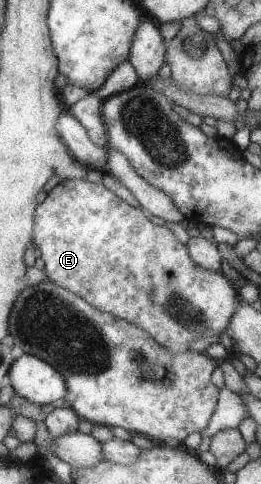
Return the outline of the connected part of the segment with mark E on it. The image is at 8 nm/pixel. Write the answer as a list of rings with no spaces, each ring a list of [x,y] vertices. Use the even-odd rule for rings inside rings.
[[[62,179],[59,184],[56,184],[49,192],[46,193],[44,200],[36,205],[34,209],[34,218],[32,226],[31,244],[38,248],[42,262],[44,262],[44,273],[54,284],[58,284],[65,288],[68,292],[72,292],[76,296],[85,300],[90,306],[98,308],[99,311],[110,313],[112,316],[120,320],[126,320],[128,324],[134,324],[136,328],[140,328],[146,332],[156,344],[160,344],[162,348],[166,348],[168,352],[196,352],[206,354],[206,348],[211,344],[220,342],[219,336],[222,332],[227,333],[228,320],[234,310],[236,310],[236,301],[240,299],[235,286],[221,271],[212,272],[200,268],[198,264],[189,257],[186,245],[165,225],[153,224],[144,216],[144,212],[137,208],[128,205],[125,201],[118,198],[112,191],[106,189],[102,183],[92,183],[87,179]]]

